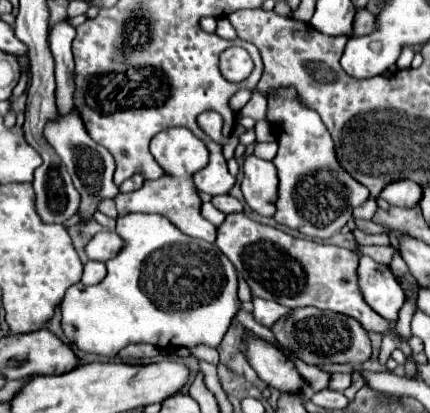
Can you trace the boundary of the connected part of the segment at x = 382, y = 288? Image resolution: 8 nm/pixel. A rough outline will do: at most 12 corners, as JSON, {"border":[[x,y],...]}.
{"border":[[360,256],[366,304],[396,320],[406,296],[392,270]]}

